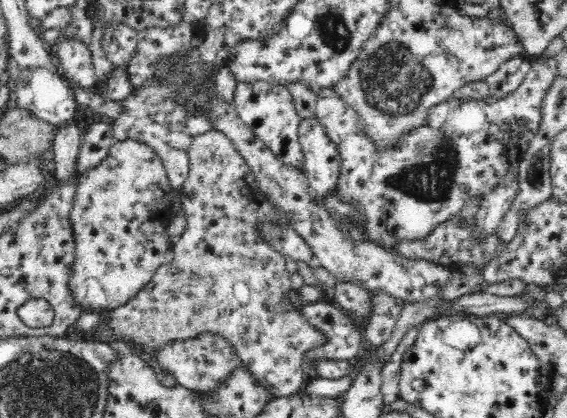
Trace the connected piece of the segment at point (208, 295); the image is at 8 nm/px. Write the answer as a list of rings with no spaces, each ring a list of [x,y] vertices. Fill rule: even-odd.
[[[210,130],[198,135],[189,149],[189,158],[190,171],[182,187],[184,218],[177,226],[169,260],[132,299],[103,312],[101,324],[93,328],[94,333],[83,334],[83,339],[109,345],[123,341],[131,347],[152,351],[158,350],[164,342],[194,337],[210,330],[233,342],[243,367],[271,397],[296,393],[304,388],[310,377],[304,352],[322,345],[324,335],[308,325],[301,312],[285,301],[285,293],[296,285],[286,269],[288,257],[278,252],[261,233],[263,224],[291,227],[292,213],[282,211],[260,192],[258,176],[224,133]]]

